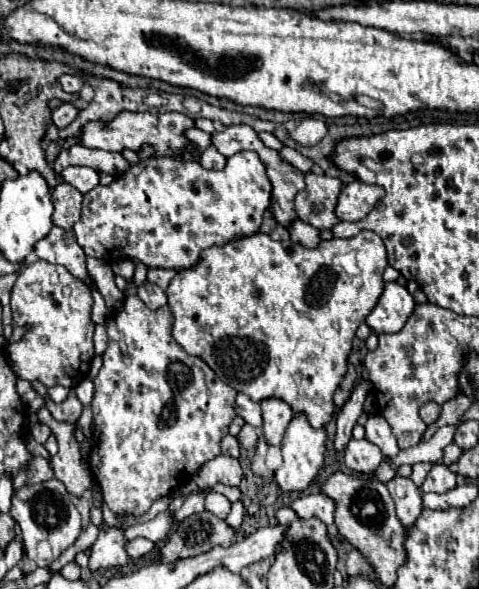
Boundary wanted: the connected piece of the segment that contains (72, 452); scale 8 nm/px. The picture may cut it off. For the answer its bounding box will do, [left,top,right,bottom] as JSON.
[37,408,93,498]

